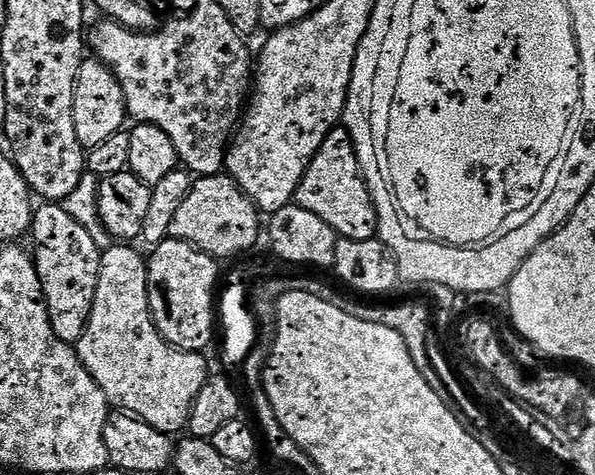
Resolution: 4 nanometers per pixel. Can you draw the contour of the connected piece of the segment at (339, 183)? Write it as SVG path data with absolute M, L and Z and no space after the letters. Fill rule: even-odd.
M342 129L332 130L315 153L294 201L301 208L313 212L313 216L321 216L321 220L325 220L325 224L329 224L329 228L333 228L340 238L369 240L379 233L378 210L363 176L354 144Z

